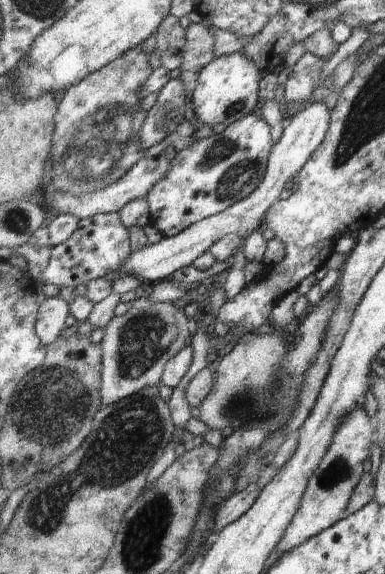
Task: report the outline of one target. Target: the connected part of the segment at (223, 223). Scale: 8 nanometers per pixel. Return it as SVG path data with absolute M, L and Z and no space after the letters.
M322 103L307 105L283 124L281 136L274 143L272 153L268 157L268 167L264 169L264 177L259 185L243 199L219 213L201 220L188 227L179 235L164 238L157 244L143 246L141 250L132 252L131 257L123 264L121 270L106 276L108 281L117 279L118 273L129 273L143 280L147 286L171 279L171 275L187 265L192 265L199 257L209 251L209 247L228 233L243 233L248 235L262 227L261 219L266 209L279 197L281 190L295 180L303 164L311 157L311 153L323 141L330 111Z

